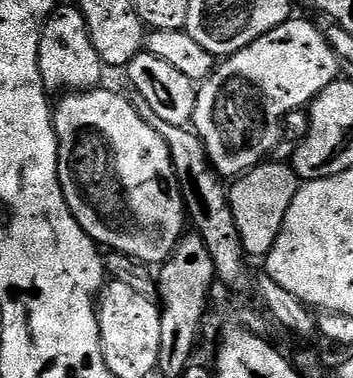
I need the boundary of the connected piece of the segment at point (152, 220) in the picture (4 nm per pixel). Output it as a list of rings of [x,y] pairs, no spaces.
[[[94,89],[91,91],[78,91],[76,93],[65,93],[56,100],[55,114],[53,117],[53,128],[57,134],[57,172],[59,181],[63,189],[63,197],[71,209],[71,213],[79,221],[79,225],[93,238],[94,243],[110,252],[126,255],[137,260],[138,263],[146,265],[160,265],[168,259],[169,254],[177,247],[177,242],[181,240],[182,235],[187,231],[187,212],[185,199],[181,193],[181,187],[177,182],[176,171],[173,168],[171,153],[168,151],[168,145],[164,138],[153,128],[152,123],[143,121],[139,113],[133,108],[132,102],[128,98],[124,99],[121,95],[116,95],[113,91],[106,89]]]

